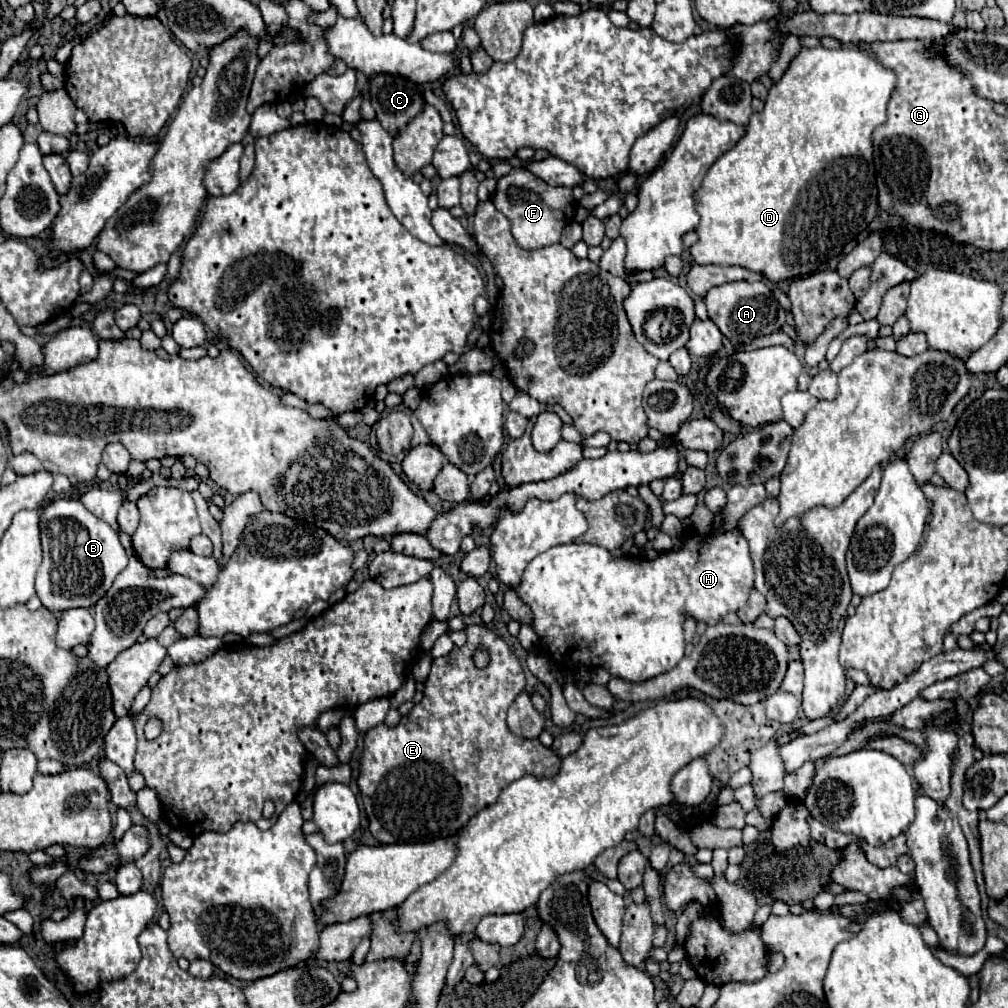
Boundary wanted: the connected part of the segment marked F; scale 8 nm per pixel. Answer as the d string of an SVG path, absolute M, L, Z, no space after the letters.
M512 169L508 175L498 179L492 203L512 225L512 235L522 249L538 249L560 241L560 233L574 221L576 201L570 187L552 187L540 181L526 169Z

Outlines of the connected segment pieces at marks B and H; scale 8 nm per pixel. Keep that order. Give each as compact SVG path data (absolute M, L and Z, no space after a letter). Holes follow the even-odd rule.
M54 499L42 509L40 531L44 561L36 575L36 595L50 611L94 607L128 565L118 533L76 499Z
M734 529L728 533L712 531L710 535L690 531L684 535L684 547L680 551L666 551L652 561L640 557L614 559L608 549L588 543L556 545L528 565L522 583L516 587L516 593L524 603L530 605L534 613L534 631L540 637L542 653L554 663L560 659L562 651L568 665L576 665L578 659L586 665L604 667L610 675L616 673L616 677L624 677L626 681L646 681L648 677L674 669L682 659L686 647L682 631L684 615L692 615L706 625L716 625L722 615L738 611L746 605L748 591L752 587L754 567L748 553L748 543ZM610 595L628 597L616 597L614 605L610 607Z

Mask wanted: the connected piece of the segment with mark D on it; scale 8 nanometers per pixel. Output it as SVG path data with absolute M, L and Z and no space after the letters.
M818 45L814 49L802 47L802 51L790 61L782 79L770 87L764 111L754 113L750 117L746 135L710 167L708 175L702 181L702 187L696 191L696 201L698 201L696 211L702 219L696 229L700 241L690 247L692 259L698 265L714 263L714 265L746 267L750 271L762 273L772 283L778 283L778 281L810 275L814 271L822 269L838 253L842 253L842 249L868 227L868 223L876 217L876 211L878 211L878 193L876 193L876 185L874 185L874 161L872 161L872 153L874 153L872 131L886 121L888 101L896 89L896 83L898 83L898 79L896 79L894 71L884 67L880 61L876 61L876 55L870 53L866 47L862 47L862 49L854 47L854 45L842 45L838 49L828 49L822 45Z

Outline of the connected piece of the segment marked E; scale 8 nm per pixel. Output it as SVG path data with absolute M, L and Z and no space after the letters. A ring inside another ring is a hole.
M468 625L466 633L468 643L464 647L454 647L448 655L432 661L428 681L424 683L424 703L414 705L410 713L402 715L396 727L380 723L364 735L358 789L360 795L372 797L362 799L362 803L370 821L368 829L380 843L426 843L448 837L460 831L478 811L496 803L500 791L512 781L524 777L526 773L536 777L552 777L560 769L561 759L552 749L544 747L538 739L514 735L506 725L506 711L526 685L524 671L516 655L488 627ZM476 649L486 649L490 653L488 667L478 669L474 665L472 657Z

